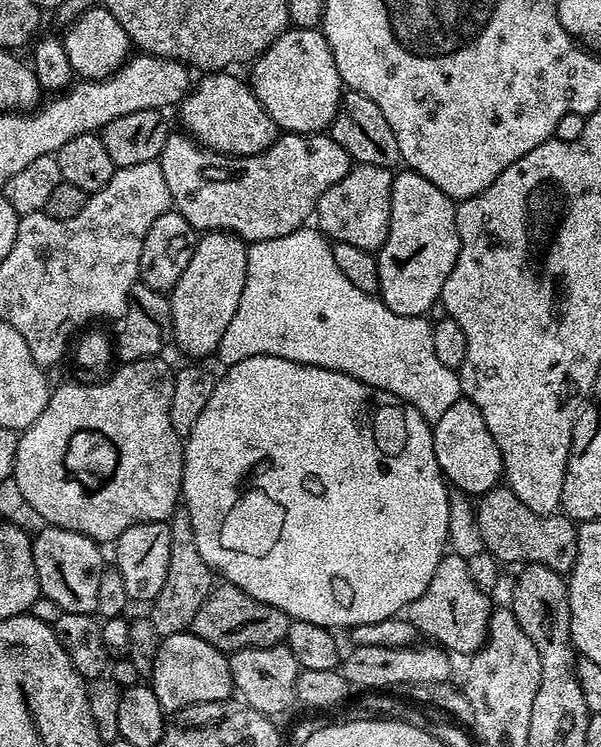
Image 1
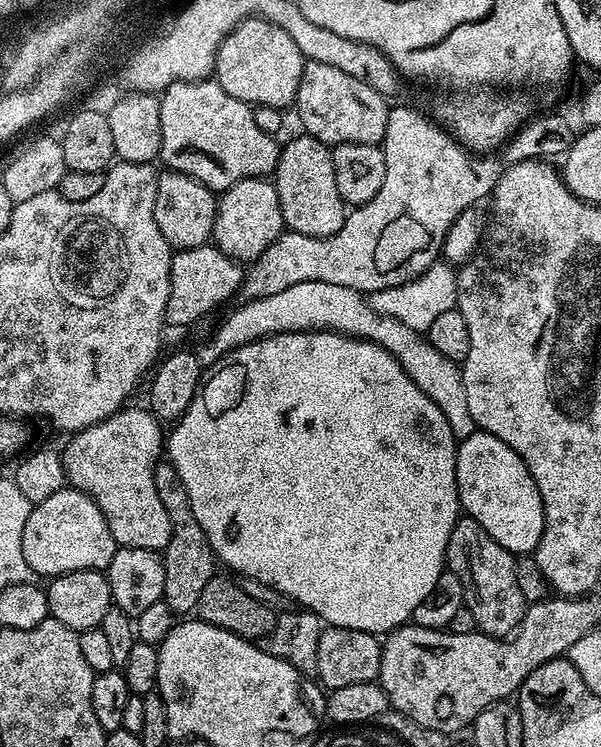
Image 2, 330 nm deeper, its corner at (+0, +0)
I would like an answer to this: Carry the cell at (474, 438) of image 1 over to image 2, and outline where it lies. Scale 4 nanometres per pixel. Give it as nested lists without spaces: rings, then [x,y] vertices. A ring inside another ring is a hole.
[[[475,431],[456,446],[456,485],[467,519],[478,522],[498,546],[513,554],[535,553],[544,529],[544,507],[538,486],[522,458],[494,434]]]

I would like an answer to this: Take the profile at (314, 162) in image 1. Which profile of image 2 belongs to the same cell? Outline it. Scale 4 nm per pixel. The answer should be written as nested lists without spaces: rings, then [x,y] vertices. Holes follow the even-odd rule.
[[[214,78],[203,80],[179,80],[164,89],[160,96],[160,117],[162,118],[162,150],[158,157],[165,169],[181,172],[205,184],[217,194],[246,178],[268,178],[276,171],[281,145],[271,132],[258,130],[254,122],[253,105],[238,98],[230,98],[226,90]]]

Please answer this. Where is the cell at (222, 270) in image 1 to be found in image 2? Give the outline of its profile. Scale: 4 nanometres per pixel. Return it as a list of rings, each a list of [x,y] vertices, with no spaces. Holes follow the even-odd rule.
[[[246,178],[230,186],[219,197],[211,243],[231,260],[251,262],[257,260],[283,231],[282,206],[278,202],[275,183],[268,178]]]

